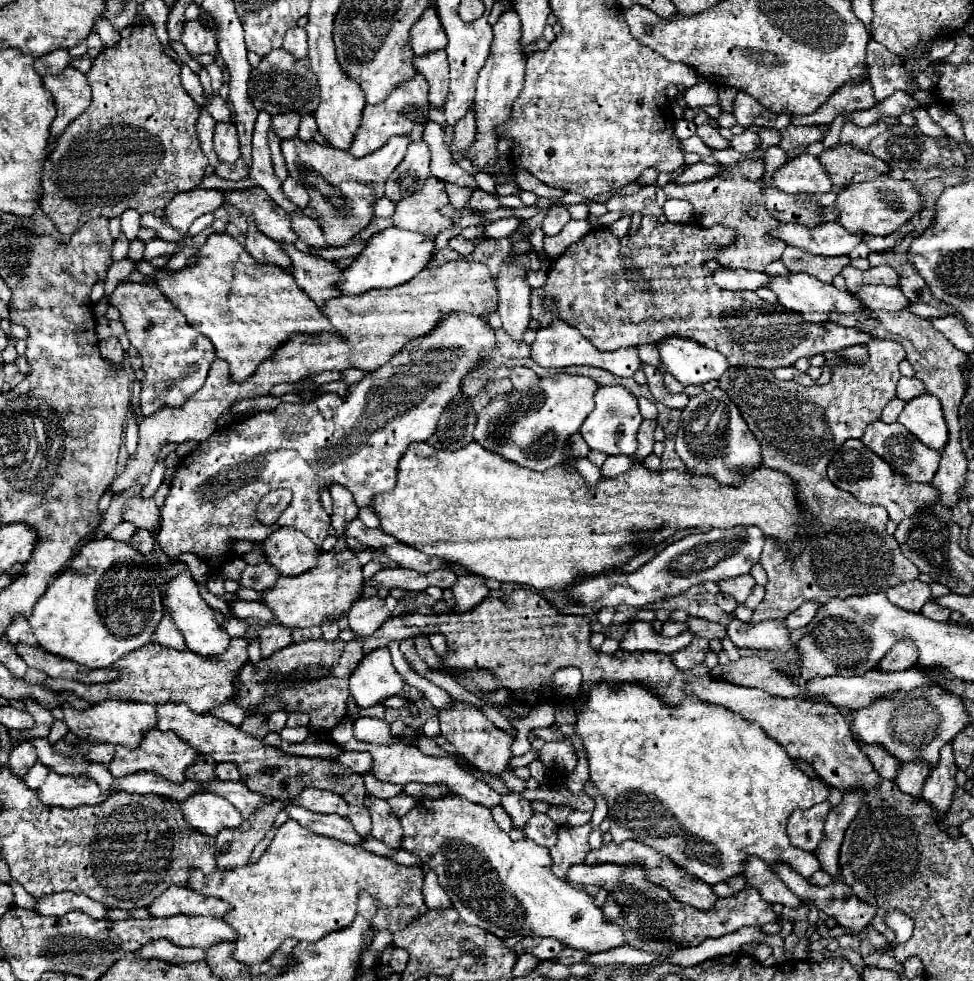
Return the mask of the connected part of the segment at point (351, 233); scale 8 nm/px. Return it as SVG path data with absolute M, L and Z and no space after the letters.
M409 135L391 137L383 149L367 157L351 157L347 151L331 149L327 145L319 145L315 141L301 141L299 137L283 139L281 151L287 163L287 171L291 177L303 177L305 187L311 195L311 209L319 213L321 229L331 247L347 245L357 237L361 229L369 225L373 219L373 207L383 197L383 187L393 169L403 161L407 145L411 143Z

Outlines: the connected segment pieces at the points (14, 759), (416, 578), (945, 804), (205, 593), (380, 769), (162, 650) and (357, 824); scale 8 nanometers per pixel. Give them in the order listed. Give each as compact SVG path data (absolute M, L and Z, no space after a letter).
M23 743L23 745L17 745L15 749L11 749L11 755L9 755L9 771L23 779L23 773L27 773L27 769L37 761L37 755L35 755L35 747L31 743Z
M395 567L395 569L381 569L375 577L371 577L369 581L365 581L365 585L371 587L401 587L401 589L409 589L409 591L419 591L419 589L427 589L429 585L443 585L441 583L441 573L449 573L449 571L439 571L439 573L429 573L429 575L419 575L415 571L403 569L403 567Z
M947 743L941 749L941 759L937 767L931 771L923 787L923 799L935 809L937 817L945 815L953 803L953 793L957 789L955 771L957 771L957 765L953 757L953 747L951 743Z
M200 585L199 592L200 592L201 596L203 597L203 599L207 602L207 604L211 608L218 610L223 614L225 620L228 620L230 618L229 617L230 610L226 604L226 601L224 600L224 598L217 597L217 596L211 594L209 592L209 590L207 589L206 585L204 585L204 586Z
M393 743L393 745L371 745L373 751L369 751L373 755L373 775L379 781L389 781L389 783L441 783L447 785L453 793L485 805L485 807L495 807L501 803L501 795L495 793L483 779L477 779L475 775L471 775L469 771L465 771L453 757L431 757L431 755L423 755L417 747L413 745L403 745L403 743Z
M231 639L227 653L215 659L207 659L195 655L193 651L175 651L163 645L151 643L143 649L137 649L123 659L119 659L121 677L113 683L105 685L83 685L67 679L47 679L43 685L53 687L57 691L73 691L81 699L89 703L101 703L107 699L121 699L121 701L139 701L139 703L185 703L195 713L209 713L215 707L233 701L237 697L235 681L239 677L241 667L249 661L247 657L247 641L245 639Z
M351 805L349 807L349 821L353 823L355 831L361 837L367 837L371 833L371 817L369 817L367 807L363 807L363 805Z

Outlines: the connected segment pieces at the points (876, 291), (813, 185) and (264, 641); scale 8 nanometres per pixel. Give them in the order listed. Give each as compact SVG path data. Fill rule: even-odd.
M865 285L855 297L859 297L873 311L903 311L911 305L901 289L887 285Z
M801 153L799 157L787 161L773 175L773 185L785 193L827 193L833 183L825 167L811 153Z
M267 625L261 631L259 643L261 643L263 657L271 657L275 651L291 645L293 641L291 641L291 633L289 633L287 627L283 627L283 625Z

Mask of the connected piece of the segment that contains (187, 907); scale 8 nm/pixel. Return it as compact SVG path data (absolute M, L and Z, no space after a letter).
M173 885L171 889L167 889L167 893L157 897L147 909L153 917L173 917L173 915L225 917L227 911L231 911L231 905L227 905L219 897L205 897L189 887Z

